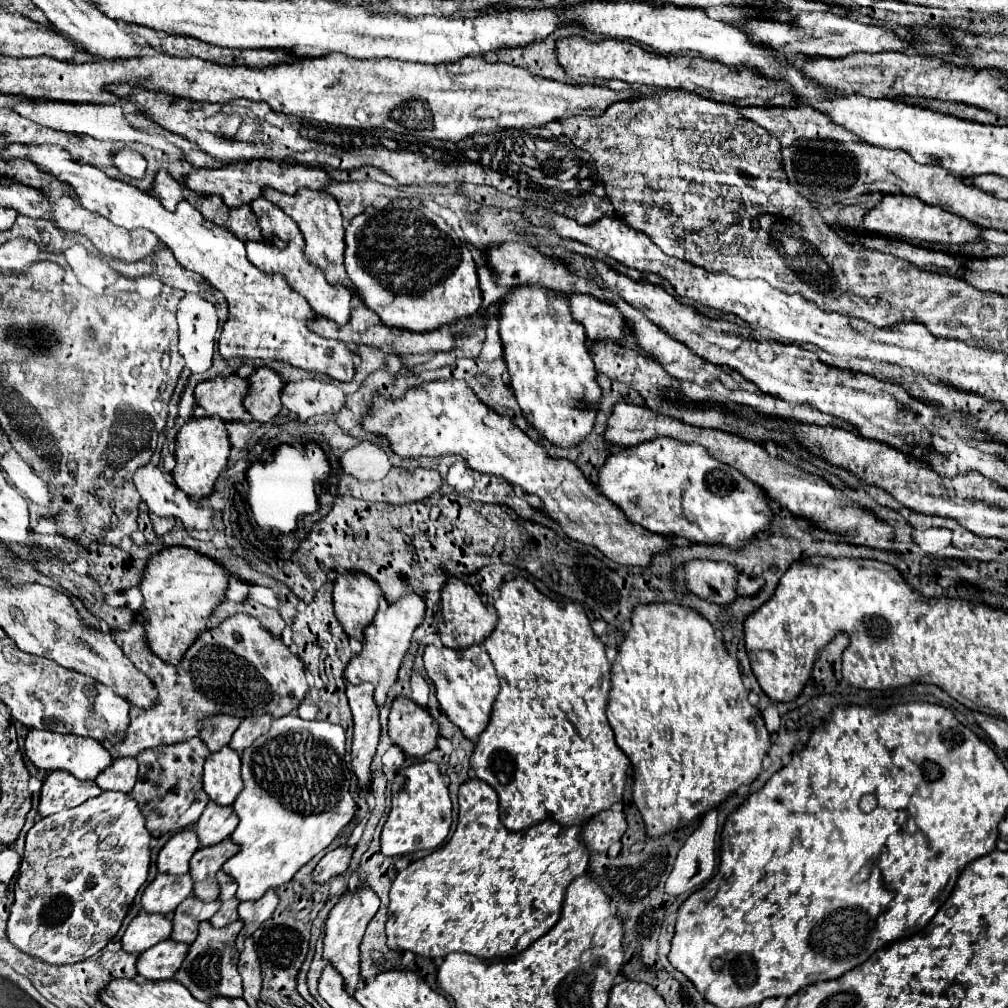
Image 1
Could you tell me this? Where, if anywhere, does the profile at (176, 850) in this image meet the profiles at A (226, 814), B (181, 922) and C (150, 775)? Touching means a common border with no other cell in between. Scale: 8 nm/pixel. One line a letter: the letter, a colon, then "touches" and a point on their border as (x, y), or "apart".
A: touches (197, 835)
B: apart
C: touches (184, 828)

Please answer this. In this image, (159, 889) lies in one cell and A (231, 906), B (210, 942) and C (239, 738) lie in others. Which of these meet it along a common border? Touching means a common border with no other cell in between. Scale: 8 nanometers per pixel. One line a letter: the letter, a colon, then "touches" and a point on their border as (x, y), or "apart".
A: apart
B: apart
C: apart

